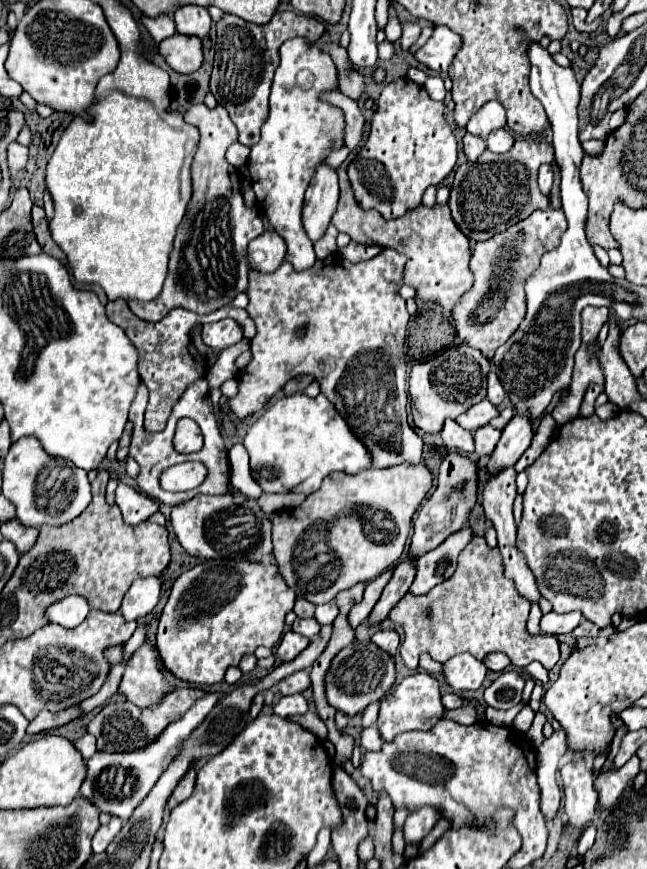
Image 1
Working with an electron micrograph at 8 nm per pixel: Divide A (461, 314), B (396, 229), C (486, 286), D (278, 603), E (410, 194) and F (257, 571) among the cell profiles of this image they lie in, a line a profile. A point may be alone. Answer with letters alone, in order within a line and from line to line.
A C
B
D F
E

